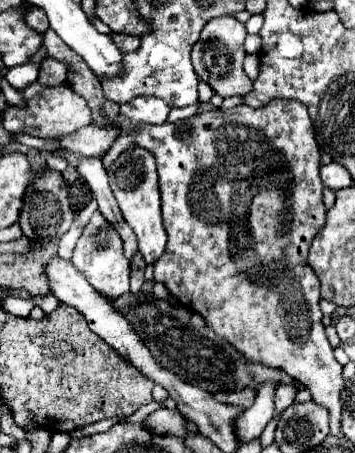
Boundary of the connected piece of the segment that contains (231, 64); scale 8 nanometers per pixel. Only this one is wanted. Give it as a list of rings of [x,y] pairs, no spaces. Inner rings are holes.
[[[222,16],[210,20],[202,30],[202,40],[192,48],[192,64],[200,80],[206,80],[216,94],[222,98],[248,94],[252,92],[252,82],[244,74],[242,62],[244,62],[244,38],[246,28],[242,22],[238,22],[234,16]]]

